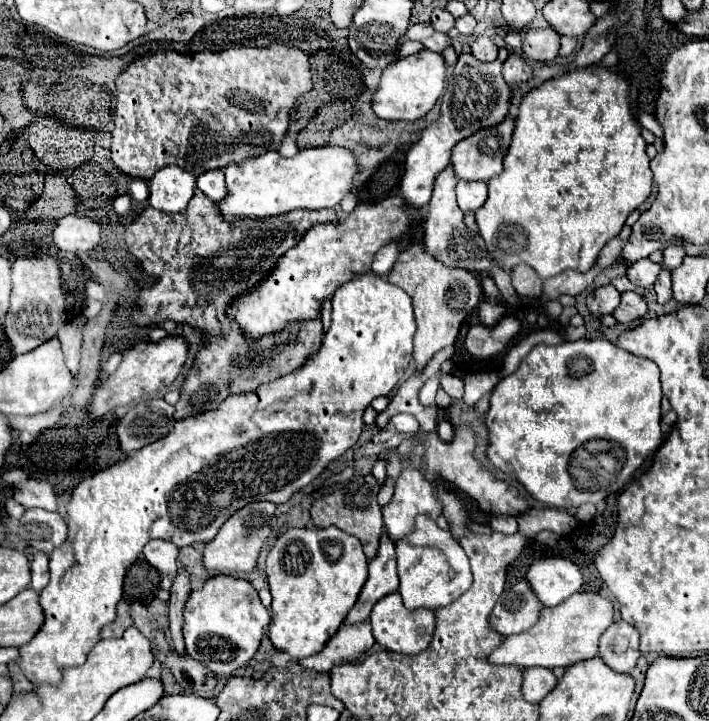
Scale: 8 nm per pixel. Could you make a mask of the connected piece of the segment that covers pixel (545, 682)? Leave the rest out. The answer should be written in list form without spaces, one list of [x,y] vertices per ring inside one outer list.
[[[529,668],[525,672],[525,682],[523,682],[523,696],[525,700],[539,702],[551,692],[551,688],[557,684],[557,678],[553,676],[551,670],[541,670],[541,668]]]

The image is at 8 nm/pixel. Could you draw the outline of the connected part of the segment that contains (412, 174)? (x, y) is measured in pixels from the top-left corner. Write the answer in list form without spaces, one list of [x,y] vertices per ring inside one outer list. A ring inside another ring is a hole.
[[[505,46],[499,48],[499,58],[497,62],[491,62],[491,64],[477,62],[471,54],[465,54],[465,52],[459,54],[457,64],[447,80],[447,90],[441,98],[439,122],[427,126],[421,132],[419,142],[415,142],[407,152],[405,174],[399,184],[399,194],[407,210],[419,210],[431,200],[435,174],[439,174],[449,164],[451,150],[457,142],[475,134],[479,128],[501,122],[501,118],[505,118],[505,114],[509,112],[509,86],[501,78],[501,66],[507,54],[509,52]]]

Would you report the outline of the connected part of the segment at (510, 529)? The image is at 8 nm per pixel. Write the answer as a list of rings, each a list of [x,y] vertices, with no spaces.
[[[493,516],[491,518],[491,528],[495,532],[503,532],[503,534],[513,534],[517,532],[517,522],[511,516]]]

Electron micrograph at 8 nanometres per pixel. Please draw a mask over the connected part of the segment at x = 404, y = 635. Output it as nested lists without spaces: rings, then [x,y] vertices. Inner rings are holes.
[[[393,592],[381,598],[373,606],[371,626],[373,626],[373,636],[377,644],[381,644],[385,650],[397,652],[397,654],[417,654],[417,652],[423,652],[433,638],[435,616],[433,616],[433,610],[407,610],[401,602],[399,592]]]

